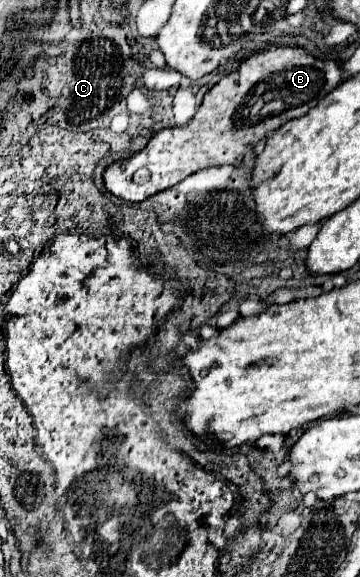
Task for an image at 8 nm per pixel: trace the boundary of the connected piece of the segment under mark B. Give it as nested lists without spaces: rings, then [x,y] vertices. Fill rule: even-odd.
[[[268,45],[268,47],[260,49],[258,53],[254,53],[250,59],[246,59],[238,71],[232,71],[224,79],[220,79],[204,95],[202,105],[198,107],[196,115],[192,117],[192,121],[186,127],[170,127],[166,131],[162,129],[160,133],[156,133],[150,139],[150,143],[140,153],[134,153],[122,165],[120,163],[110,165],[104,171],[106,189],[120,199],[138,203],[158,191],[178,185],[182,179],[186,179],[188,175],[192,175],[200,169],[214,167],[214,165],[218,167],[218,165],[226,165],[226,163],[240,165],[244,161],[246,153],[250,153],[260,139],[268,137],[268,133],[276,131],[286,121],[302,117],[302,101],[312,109],[318,105],[318,101],[322,97],[326,97],[326,93],[334,91],[340,83],[342,83],[342,63],[338,59],[316,59],[306,49],[296,47],[296,45]],[[268,103],[278,105],[280,111],[266,115]]]

